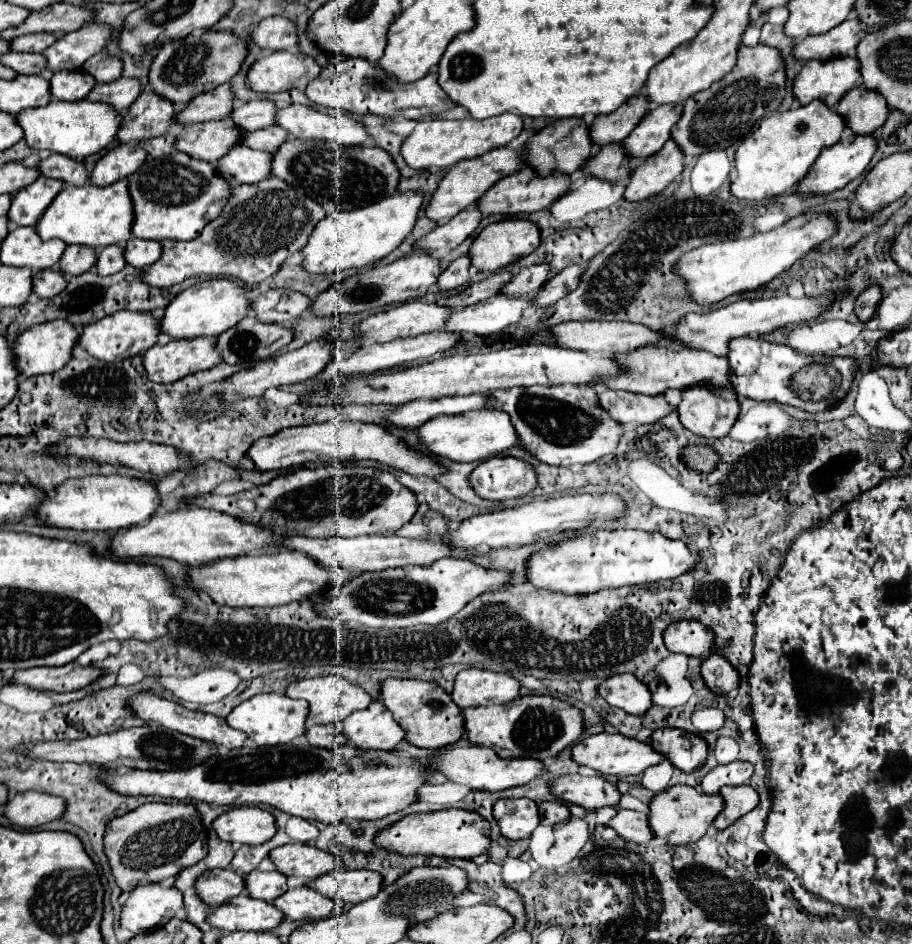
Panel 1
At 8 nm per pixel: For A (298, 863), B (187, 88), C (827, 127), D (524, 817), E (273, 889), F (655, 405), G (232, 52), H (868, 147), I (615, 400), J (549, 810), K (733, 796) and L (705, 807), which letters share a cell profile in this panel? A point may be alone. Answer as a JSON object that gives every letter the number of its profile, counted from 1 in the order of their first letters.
{"A":1,"B":2,"C":3,"D":4,"E":5,"F":6,"G":2,"H":7,"I":6,"J":8,"K":9,"L":10}

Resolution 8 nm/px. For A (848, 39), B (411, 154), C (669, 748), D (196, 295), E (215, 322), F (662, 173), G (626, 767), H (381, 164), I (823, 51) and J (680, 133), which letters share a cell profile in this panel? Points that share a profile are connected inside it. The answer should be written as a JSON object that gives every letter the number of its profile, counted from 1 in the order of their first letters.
{"A":1,"B":2,"C":3,"D":4,"E":4,"F":5,"G":6,"H":7,"I":1,"J":8}

